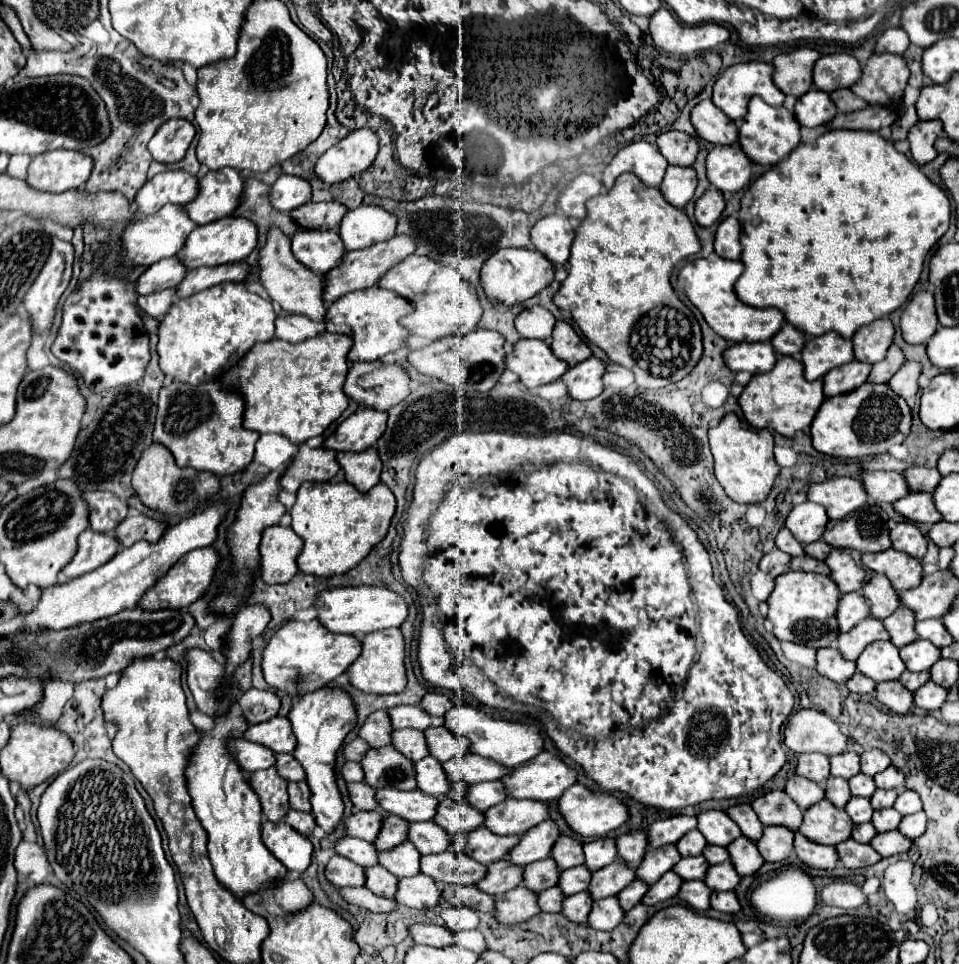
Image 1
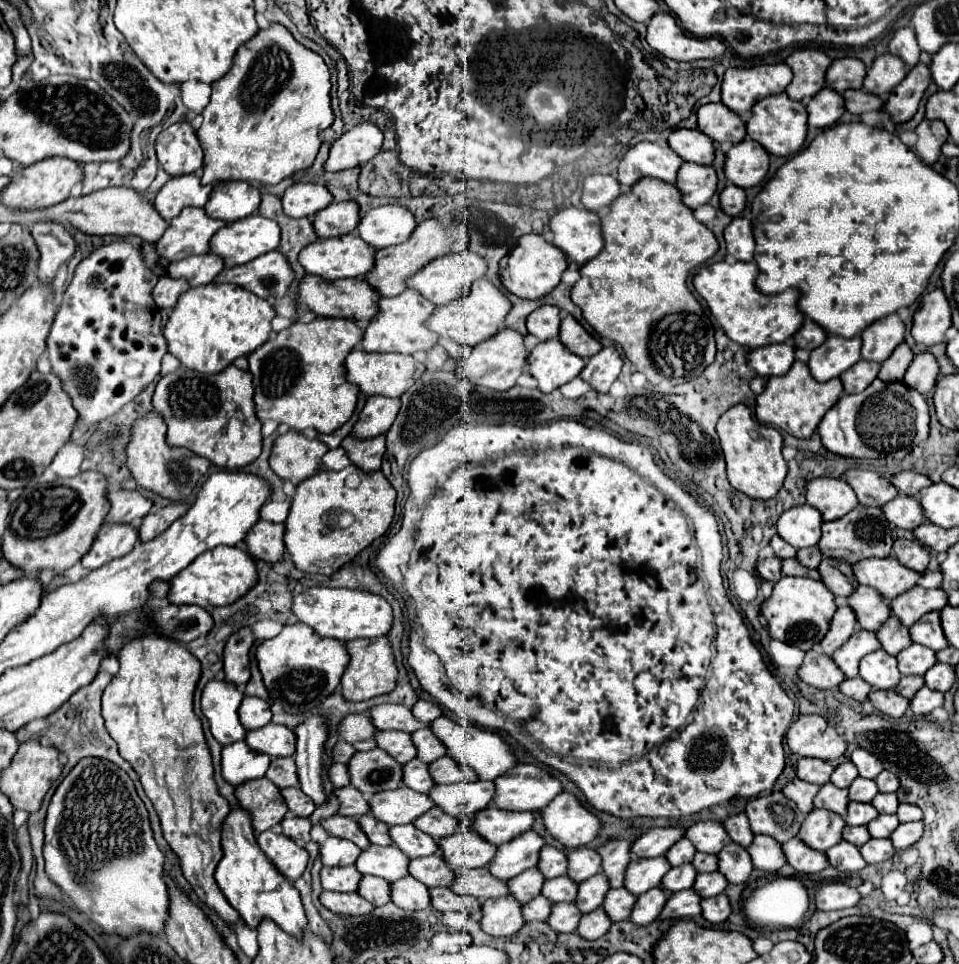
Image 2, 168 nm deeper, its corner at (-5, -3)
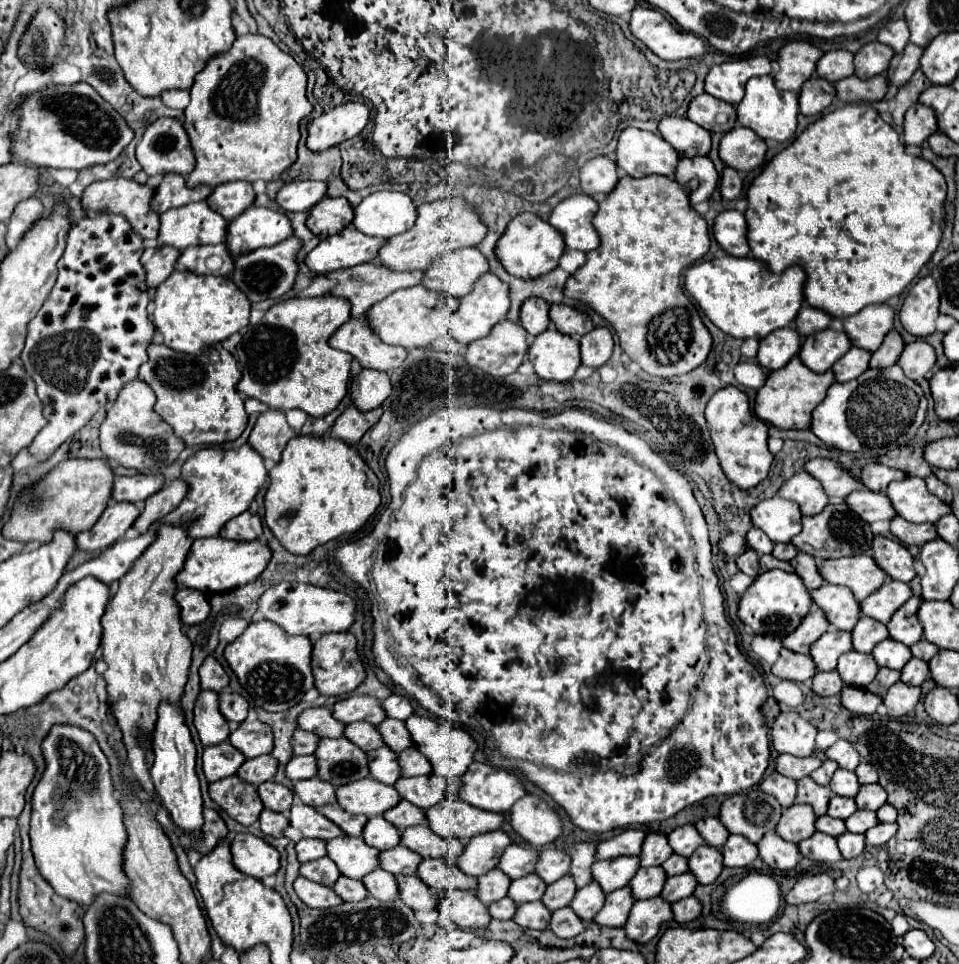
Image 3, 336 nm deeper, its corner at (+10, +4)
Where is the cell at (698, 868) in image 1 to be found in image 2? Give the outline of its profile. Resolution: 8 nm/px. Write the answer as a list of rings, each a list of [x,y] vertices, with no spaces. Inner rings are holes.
[[[691,863],[683,865],[683,867],[673,867],[663,879],[661,879],[661,889],[669,891],[669,893],[677,893],[677,891],[683,891],[683,889],[691,889],[693,887],[693,881],[695,881],[697,873],[693,869]]]

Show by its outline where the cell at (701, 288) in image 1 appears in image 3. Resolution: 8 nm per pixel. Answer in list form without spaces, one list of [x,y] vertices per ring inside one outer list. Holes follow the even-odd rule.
[[[712,258],[690,266],[684,272],[684,284],[704,314],[724,334],[732,338],[764,338],[770,332],[788,326],[804,302],[804,272],[798,266],[782,274],[770,274],[756,258]]]

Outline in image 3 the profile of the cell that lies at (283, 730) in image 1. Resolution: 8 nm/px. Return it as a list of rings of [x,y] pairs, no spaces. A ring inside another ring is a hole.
[[[260,720],[256,722],[242,722],[230,734],[230,742],[238,748],[246,758],[256,758],[262,754],[270,754],[274,748],[274,734],[272,728]]]

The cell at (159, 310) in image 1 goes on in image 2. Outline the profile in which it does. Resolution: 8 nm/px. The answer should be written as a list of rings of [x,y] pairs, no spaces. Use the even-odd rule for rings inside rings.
[[[163,273],[159,277],[159,283],[153,289],[153,299],[155,299],[157,307],[171,309],[171,307],[175,307],[179,295],[187,289],[189,289],[189,283],[185,279],[173,279],[167,273]]]

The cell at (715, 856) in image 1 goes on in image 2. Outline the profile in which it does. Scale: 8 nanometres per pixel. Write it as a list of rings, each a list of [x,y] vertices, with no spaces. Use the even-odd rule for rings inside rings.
[[[695,853],[693,857],[693,867],[697,873],[709,873],[709,871],[717,871],[717,857],[715,855],[703,855],[703,853]]]

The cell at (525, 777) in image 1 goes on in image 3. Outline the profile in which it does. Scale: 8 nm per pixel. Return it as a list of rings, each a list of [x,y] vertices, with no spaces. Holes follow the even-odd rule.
[[[486,762],[470,764],[460,780],[464,786],[458,798],[490,812],[508,812],[516,800],[526,796],[520,776]]]

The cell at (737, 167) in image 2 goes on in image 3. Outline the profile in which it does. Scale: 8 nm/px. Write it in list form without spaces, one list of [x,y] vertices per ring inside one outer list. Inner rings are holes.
[[[736,126],[720,140],[720,158],[726,166],[738,172],[750,172],[764,162],[766,142],[754,136],[752,130]]]

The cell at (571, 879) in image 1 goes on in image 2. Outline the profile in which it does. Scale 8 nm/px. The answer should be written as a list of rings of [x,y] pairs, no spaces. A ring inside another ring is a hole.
[[[561,875],[561,877],[555,877],[555,879],[549,879],[543,883],[543,897],[551,899],[551,903],[563,903],[563,901],[575,901],[575,895],[577,895],[577,885],[575,881],[567,879],[567,875]]]

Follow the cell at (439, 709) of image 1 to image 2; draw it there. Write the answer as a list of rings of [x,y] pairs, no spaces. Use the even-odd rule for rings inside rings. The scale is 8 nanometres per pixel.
[[[417,701],[411,711],[413,711],[415,719],[419,719],[421,723],[431,723],[433,719],[437,719],[441,715],[441,709],[431,701]]]

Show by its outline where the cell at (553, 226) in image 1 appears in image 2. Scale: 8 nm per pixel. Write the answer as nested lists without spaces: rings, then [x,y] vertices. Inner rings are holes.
[[[565,207],[551,217],[553,243],[563,249],[569,261],[585,265],[603,249],[601,219],[585,207]]]

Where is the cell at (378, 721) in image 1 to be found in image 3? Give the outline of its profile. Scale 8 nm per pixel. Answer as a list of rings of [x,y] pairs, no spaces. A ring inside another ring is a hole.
[[[320,706],[320,708],[308,708],[300,714],[298,726],[308,732],[316,732],[322,738],[342,738],[344,736],[344,724],[334,718],[332,710]]]

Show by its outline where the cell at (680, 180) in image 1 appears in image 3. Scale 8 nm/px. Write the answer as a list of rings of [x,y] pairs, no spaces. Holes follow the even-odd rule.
[[[706,156],[680,158],[674,172],[674,180],[678,184],[688,184],[690,180],[698,180],[698,188],[690,194],[690,204],[698,204],[702,200],[708,200],[710,194],[714,192],[718,182],[718,172]]]

